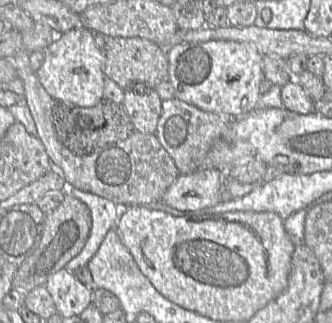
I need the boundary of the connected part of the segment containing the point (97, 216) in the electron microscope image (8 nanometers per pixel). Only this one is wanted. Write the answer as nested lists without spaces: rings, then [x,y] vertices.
[[[69,188],[64,193],[69,193],[86,204],[92,219],[91,231],[85,246],[65,266],[65,269],[74,272],[76,269],[88,265],[88,262],[97,252],[108,231],[116,228],[120,216],[120,206],[103,197],[75,188]]]

